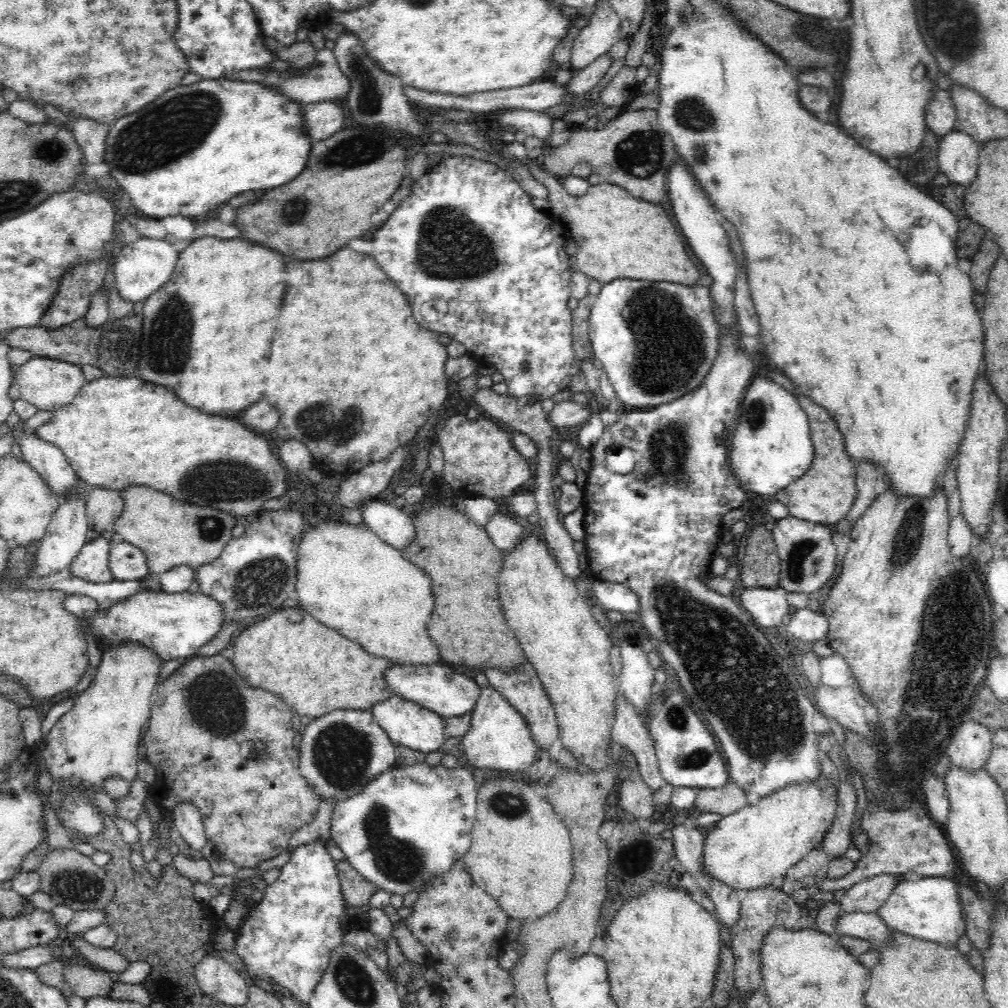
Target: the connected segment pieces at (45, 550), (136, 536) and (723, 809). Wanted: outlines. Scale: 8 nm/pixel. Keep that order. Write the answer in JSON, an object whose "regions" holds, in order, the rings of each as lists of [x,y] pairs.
{"regions":[[[[80,478],[74,482],[70,488],[70,494],[62,494],[59,497],[57,510],[54,510],[52,521],[46,529],[45,535],[37,544],[37,553],[35,554],[35,566],[33,576],[43,577],[58,572],[62,568],[69,566],[70,562],[78,556],[82,546],[86,544],[86,532],[89,524],[86,512],[86,486]]],[[[126,486],[119,493],[122,512],[112,524],[118,539],[136,546],[147,558],[150,573],[164,573],[174,566],[190,565],[198,569],[222,552],[232,536],[235,517],[210,506],[198,506],[150,489],[149,486]]],[[[728,782],[718,788],[697,789],[694,805],[702,813],[716,813],[726,817],[746,807],[748,800],[736,783]]]]}

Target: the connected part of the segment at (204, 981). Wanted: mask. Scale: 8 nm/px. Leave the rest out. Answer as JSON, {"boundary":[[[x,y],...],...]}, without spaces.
{"boundary":[[[218,951],[204,957],[195,968],[200,988],[210,997],[242,1006],[248,1000],[248,981]]]}

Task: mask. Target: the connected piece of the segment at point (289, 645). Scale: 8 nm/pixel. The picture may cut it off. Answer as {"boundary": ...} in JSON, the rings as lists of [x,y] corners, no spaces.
{"boundary":[[[300,606],[285,609],[280,608],[279,610],[271,612],[269,617],[257,622],[248,629],[243,630],[235,638],[234,642],[230,644],[230,646],[233,650],[230,662],[232,662],[234,670],[236,670],[238,674],[242,676],[242,680],[246,681],[248,686],[252,687],[252,689],[262,689],[270,691],[274,695],[278,695],[282,701],[286,702],[286,704],[290,706],[290,710],[292,710],[292,712],[296,712],[300,718],[306,716],[309,720],[313,720],[315,718],[321,717],[322,715],[328,714],[330,711],[338,709],[370,710],[376,703],[386,700],[386,698],[391,695],[390,689],[388,689],[388,685],[386,685],[386,680],[384,677],[382,677],[382,672],[386,670],[386,666],[392,665],[390,664],[390,659],[378,658],[376,655],[364,652],[360,644],[356,644],[356,642],[352,642],[352,640],[348,640],[348,638],[340,636],[338,632],[334,632],[334,630],[326,628],[326,626],[324,626],[324,624],[321,622],[316,622],[316,620],[312,618],[312,615],[302,609]]]}

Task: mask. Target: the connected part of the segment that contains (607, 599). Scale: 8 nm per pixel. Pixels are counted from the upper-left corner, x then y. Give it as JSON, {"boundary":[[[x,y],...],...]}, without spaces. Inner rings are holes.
{"boundary":[[[594,580],[592,589],[597,602],[604,609],[618,612],[625,617],[638,613],[639,598],[631,588],[617,582]]]}

